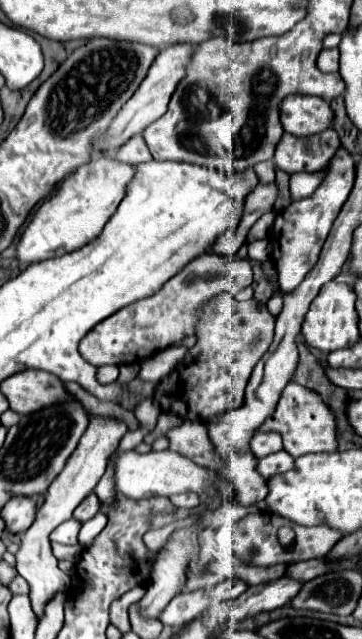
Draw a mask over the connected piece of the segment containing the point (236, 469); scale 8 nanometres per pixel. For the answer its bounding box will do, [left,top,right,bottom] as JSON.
[223,451,267,505]

